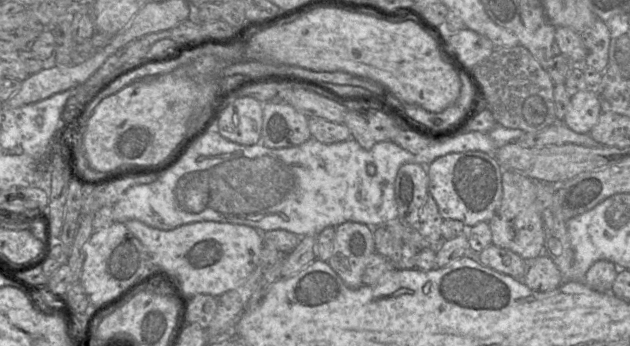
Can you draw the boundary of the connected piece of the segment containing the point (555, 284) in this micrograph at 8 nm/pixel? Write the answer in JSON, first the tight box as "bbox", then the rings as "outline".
{"bbox":[522,254,562,292],"outline":[[[546,254],[528,262],[522,281],[530,289],[538,292],[549,292],[557,289],[562,284],[562,274]]]}

